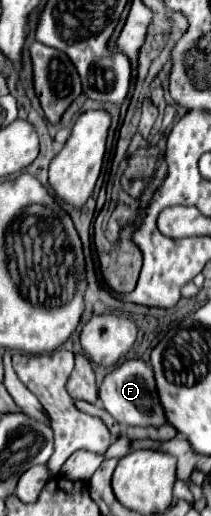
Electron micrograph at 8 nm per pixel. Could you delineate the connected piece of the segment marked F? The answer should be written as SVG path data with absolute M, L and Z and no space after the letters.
M126 360L120 366L116 366L112 372L106 374L104 382L98 388L98 396L102 406L116 418L118 424L126 426L162 426L166 424L164 410L158 400L154 374L148 362L144 360Z

